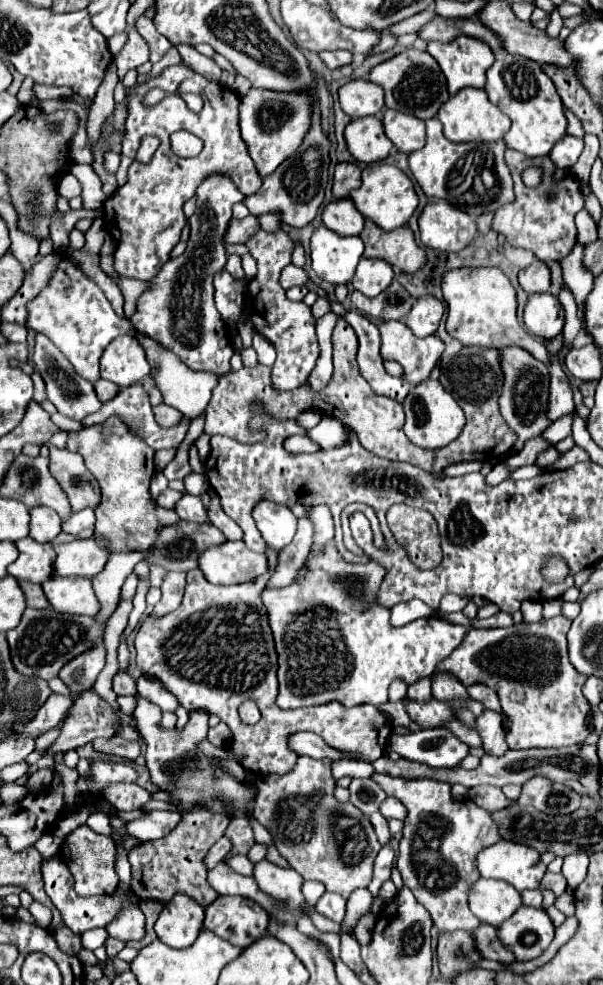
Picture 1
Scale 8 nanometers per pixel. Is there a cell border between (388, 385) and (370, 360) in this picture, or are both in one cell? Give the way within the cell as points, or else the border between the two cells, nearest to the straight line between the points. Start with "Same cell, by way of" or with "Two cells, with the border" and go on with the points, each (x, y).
Same cell, by way of (378, 375)

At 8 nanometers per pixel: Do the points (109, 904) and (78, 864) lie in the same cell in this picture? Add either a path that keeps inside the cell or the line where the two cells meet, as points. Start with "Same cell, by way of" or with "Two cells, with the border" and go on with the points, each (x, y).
Two cells, with the border (60, 856), (73, 876), (74, 890), (77, 892), (77, 895), (80, 895), (82, 898), (89, 898), (92, 896), (114, 895), (118, 892)

